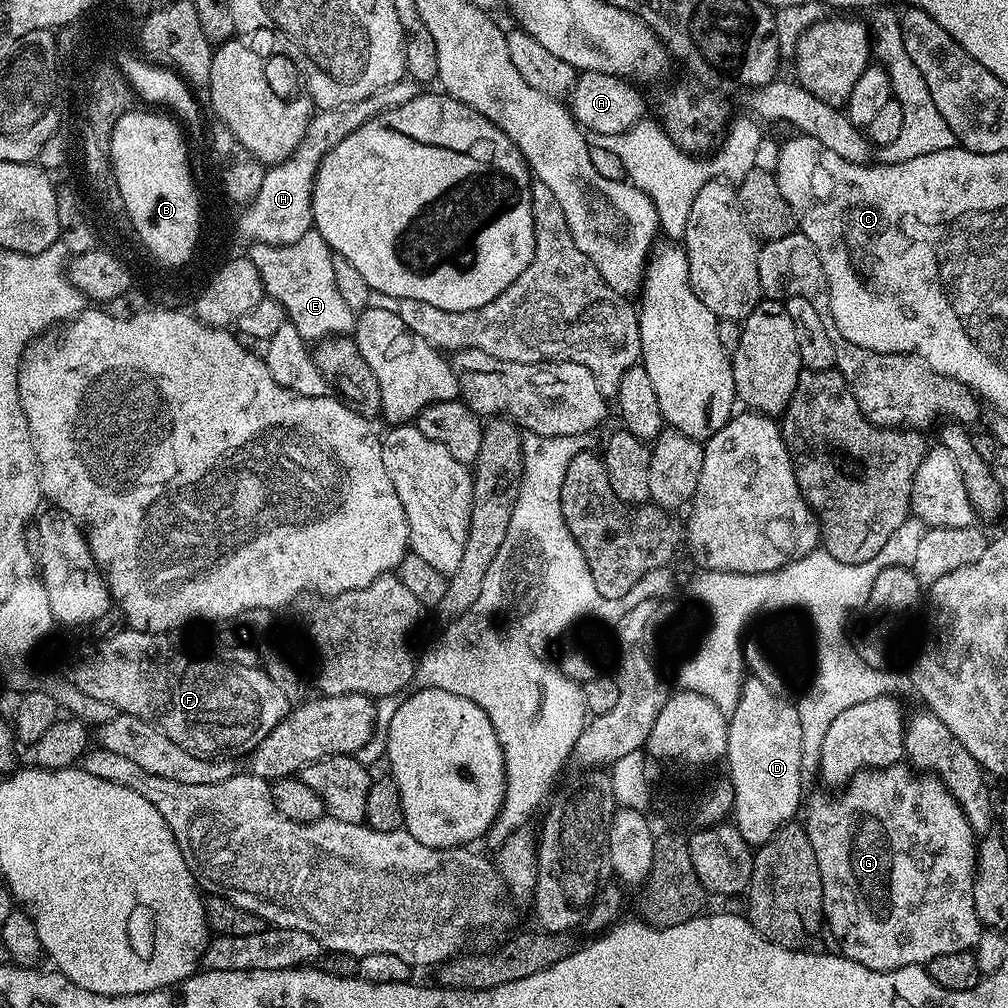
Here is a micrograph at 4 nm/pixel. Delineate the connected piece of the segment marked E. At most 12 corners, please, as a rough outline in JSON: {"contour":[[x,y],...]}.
{"contour":[[316,231],[252,244],[267,299],[305,342],[356,331]]}

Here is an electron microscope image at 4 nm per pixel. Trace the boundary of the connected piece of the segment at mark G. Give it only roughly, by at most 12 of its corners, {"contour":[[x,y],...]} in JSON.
{"contour":[[903,763],[816,796],[826,928],[875,972],[975,949],[977,833]]}

